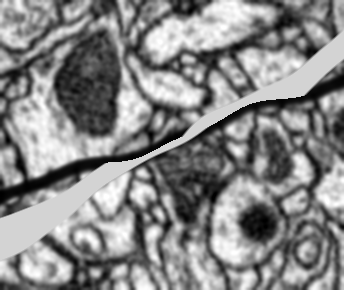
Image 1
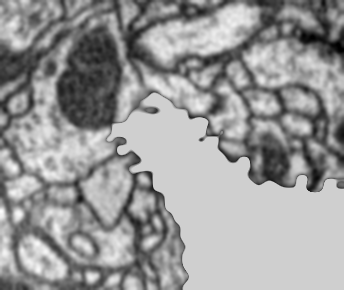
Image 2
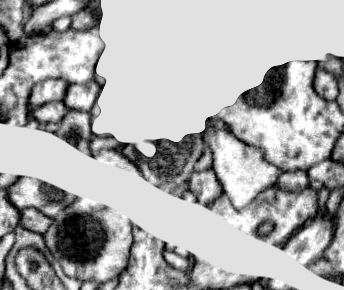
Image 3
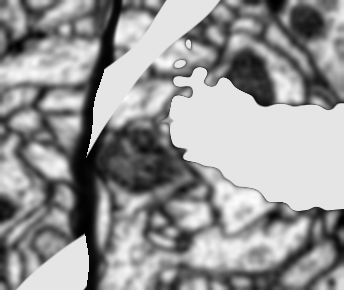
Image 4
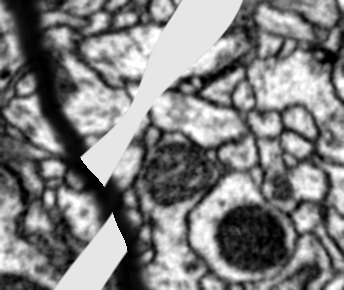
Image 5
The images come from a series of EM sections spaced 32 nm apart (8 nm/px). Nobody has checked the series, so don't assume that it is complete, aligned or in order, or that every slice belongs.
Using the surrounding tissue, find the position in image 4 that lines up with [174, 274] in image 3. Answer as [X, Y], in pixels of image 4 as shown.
[163, 254]

